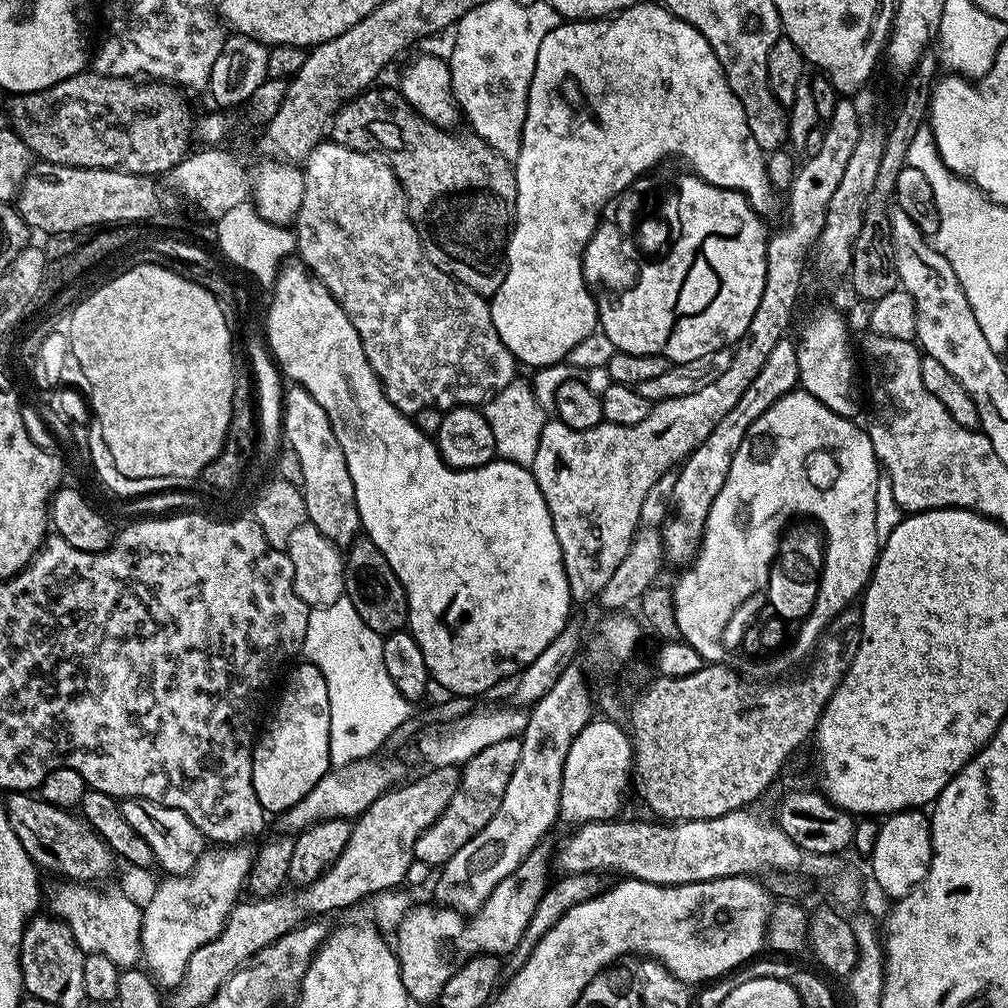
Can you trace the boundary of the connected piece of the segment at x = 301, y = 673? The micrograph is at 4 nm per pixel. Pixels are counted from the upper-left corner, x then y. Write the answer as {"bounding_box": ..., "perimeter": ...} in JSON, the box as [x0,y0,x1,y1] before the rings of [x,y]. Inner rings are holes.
{"bounding_box":[252,663,330,810],"perimeter":[[[300,663],[283,677],[284,689],[282,684],[272,721],[265,726],[264,737],[261,740],[259,737],[254,744],[252,781],[258,802],[262,802],[266,810],[293,808],[296,801],[301,800],[304,793],[330,771],[326,678],[322,678],[318,666]]]}

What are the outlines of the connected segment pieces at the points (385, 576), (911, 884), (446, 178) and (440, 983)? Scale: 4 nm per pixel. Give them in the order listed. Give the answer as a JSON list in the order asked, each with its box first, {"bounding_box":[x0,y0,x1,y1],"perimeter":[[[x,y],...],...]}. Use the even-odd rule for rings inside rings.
[{"bounding_box":[344,538,408,638],"perimeter":[[[358,538],[347,549],[344,556],[344,596],[358,610],[358,618],[370,626],[381,638],[391,632],[399,632],[408,623],[408,599],[404,593],[402,582],[398,582],[398,574],[386,562],[382,550],[374,541]]]},{"bounding_box":[870,810,932,898],"perimeter":[[[896,810],[880,824],[870,863],[872,876],[877,886],[885,892],[885,897],[899,898],[915,890],[926,878],[931,861],[932,830],[929,817],[923,811]]]},{"bounding_box":[330,94,516,298],"perimeter":[[[372,94],[357,96],[336,113],[330,125],[331,139],[337,144],[349,146],[368,146],[373,140],[404,188],[408,210],[420,232],[420,239],[424,241],[424,253],[428,255],[428,260],[457,284],[485,298],[495,296],[508,273],[508,238],[516,218],[515,167],[471,131],[451,132],[436,127],[416,111],[392,112],[390,105],[380,104],[378,97],[368,95]]]},{"bounding_box":[394,847,550,1005],"perimeter":[[[543,847],[534,849],[522,866],[518,866],[514,874],[502,878],[502,882],[494,886],[494,894],[490,894],[484,905],[467,918],[453,908],[433,906],[431,903],[421,908],[420,905],[414,906],[408,911],[394,933],[394,951],[409,1001],[435,1005],[446,982],[450,982],[452,975],[471,956],[487,954],[503,957],[512,952],[518,942],[522,942],[522,934],[526,934],[526,926],[530,926],[530,918],[550,883],[550,856],[544,851]]]}]

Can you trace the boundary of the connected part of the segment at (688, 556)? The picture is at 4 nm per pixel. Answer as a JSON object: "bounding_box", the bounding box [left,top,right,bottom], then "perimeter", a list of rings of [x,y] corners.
{"bounding_box":[662,339,800,566],"perimeter":[[[782,339],[778,342],[778,346],[774,346],[774,350],[770,350],[770,358],[766,358],[766,366],[758,370],[758,378],[754,378],[754,382],[750,382],[750,386],[746,389],[746,394],[738,398],[734,410],[730,410],[730,414],[726,414],[726,418],[722,418],[722,422],[718,422],[718,426],[710,430],[706,442],[698,445],[688,455],[688,459],[679,465],[674,487],[674,503],[670,515],[662,525],[664,559],[669,565],[687,566],[695,560],[696,553],[700,550],[700,540],[704,537],[710,506],[722,490],[726,482],[726,474],[730,474],[730,462],[734,462],[734,454],[738,454],[738,446],[742,446],[750,426],[754,426],[754,422],[762,418],[762,414],[766,414],[766,410],[770,410],[770,406],[774,406],[778,398],[782,398],[788,392],[797,391],[799,382],[800,359],[796,340]]]}

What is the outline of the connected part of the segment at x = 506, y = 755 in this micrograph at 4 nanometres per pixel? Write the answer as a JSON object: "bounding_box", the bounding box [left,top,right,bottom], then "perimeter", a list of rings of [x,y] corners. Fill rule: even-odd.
{"bounding_box":[414,736,519,866],"perimeter":[[[511,736],[502,742],[494,742],[494,746],[486,746],[486,750],[478,750],[478,754],[463,765],[450,806],[446,806],[440,817],[420,835],[418,842],[414,842],[414,854],[419,863],[442,866],[454,858],[454,854],[458,854],[458,850],[462,850],[462,846],[466,846],[466,842],[470,842],[470,838],[490,822],[490,818],[494,818],[494,810],[498,810],[502,794],[506,794],[510,774],[514,774],[514,766],[518,766],[519,753],[519,739]]]}

